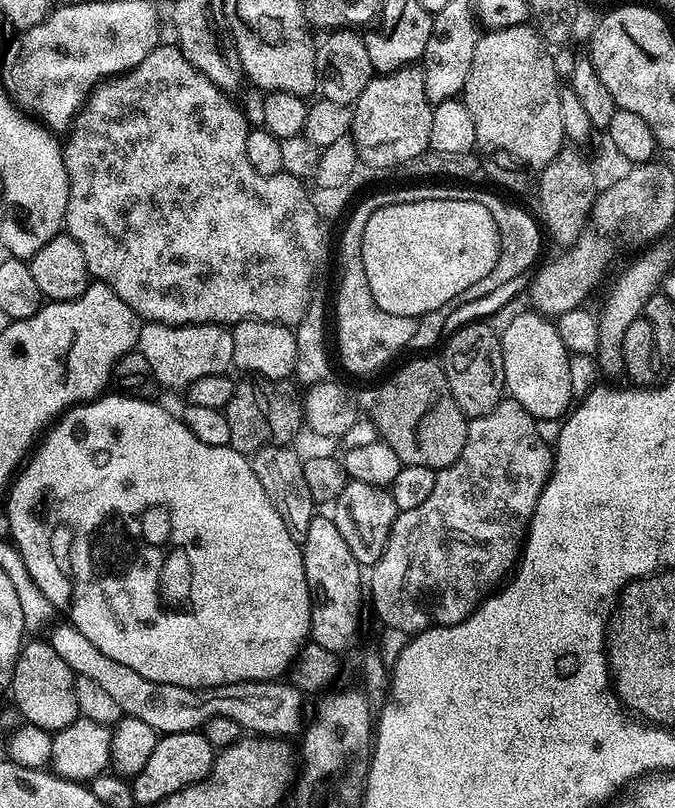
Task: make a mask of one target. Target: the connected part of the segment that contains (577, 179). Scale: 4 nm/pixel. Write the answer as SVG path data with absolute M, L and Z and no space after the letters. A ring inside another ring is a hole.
M572 146L561 148L560 153L539 169L540 176L540 212L543 231L559 246L567 246L575 242L588 224L588 216L596 201L598 183L590 165L584 161L583 151ZM576 151L576 152L575 152ZM544 219L544 220L543 220Z

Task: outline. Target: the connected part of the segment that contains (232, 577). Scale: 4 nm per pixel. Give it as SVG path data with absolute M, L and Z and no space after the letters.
M123 394L101 395L88 403L68 409L63 416L59 417L47 429L46 435L39 441L38 447L31 453L30 459L19 469L18 475L13 479L7 493L8 499L8 528L12 531L10 540L20 552L22 561L26 564L26 570L30 572L31 578L37 583L42 594L53 604L55 611L62 614L68 612L67 619L102 650L102 654L114 658L114 662L122 662L122 666L130 666L137 674L142 674L142 678L150 678L150 682L166 682L170 686L186 686L187 688L213 688L222 686L230 682L250 682L251 680L275 680L283 677L291 669L292 661L300 649L304 647L309 639L312 630L312 599L308 593L308 583L306 582L306 570L304 569L304 553L301 545L286 530L286 522L274 510L274 502L266 498L266 490L262 490L262 482L258 482L258 474L254 474L252 461L245 453L236 452L232 447L206 446L206 442L198 442L194 434L184 425L183 419L179 415L171 416L164 408L159 408L159 403L151 400L136 400L133 396Z

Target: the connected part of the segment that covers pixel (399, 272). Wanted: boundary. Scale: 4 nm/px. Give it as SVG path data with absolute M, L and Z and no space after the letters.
M434 200L406 202L402 205L382 206L370 214L370 222L366 222L366 230L362 234L362 266L366 270L366 282L370 282L370 294L374 294L374 302L386 310L386 314L399 316L425 316L430 310L438 310L438 306L446 306L456 302L459 296L463 297L474 286L474 282L482 282L490 270L494 270L494 262L500 257L500 239L498 226L494 226L494 218L486 206L474 201Z

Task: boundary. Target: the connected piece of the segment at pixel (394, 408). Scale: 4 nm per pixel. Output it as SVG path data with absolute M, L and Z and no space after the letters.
M439 359L412 360L402 365L381 386L370 418L376 424L379 439L398 454L401 465L439 470L453 464L458 454L462 454L462 446L466 446L469 417L464 415L458 402L454 402Z

